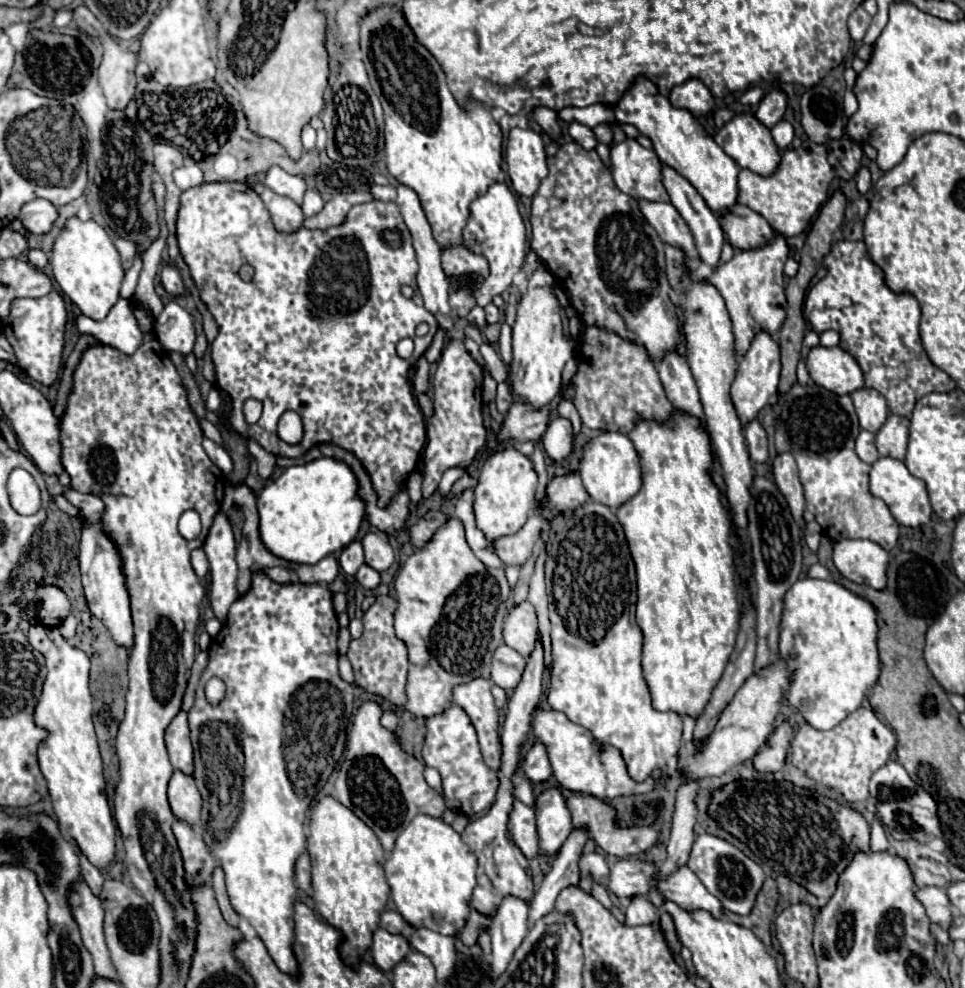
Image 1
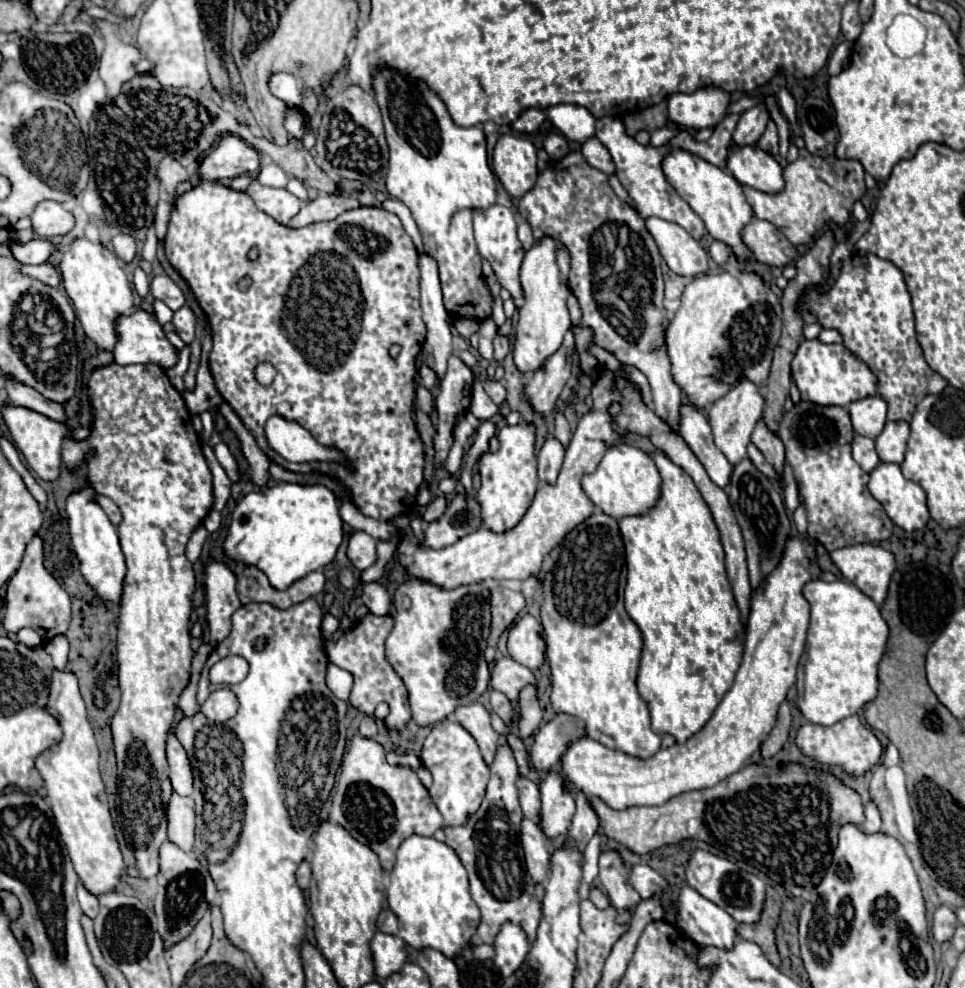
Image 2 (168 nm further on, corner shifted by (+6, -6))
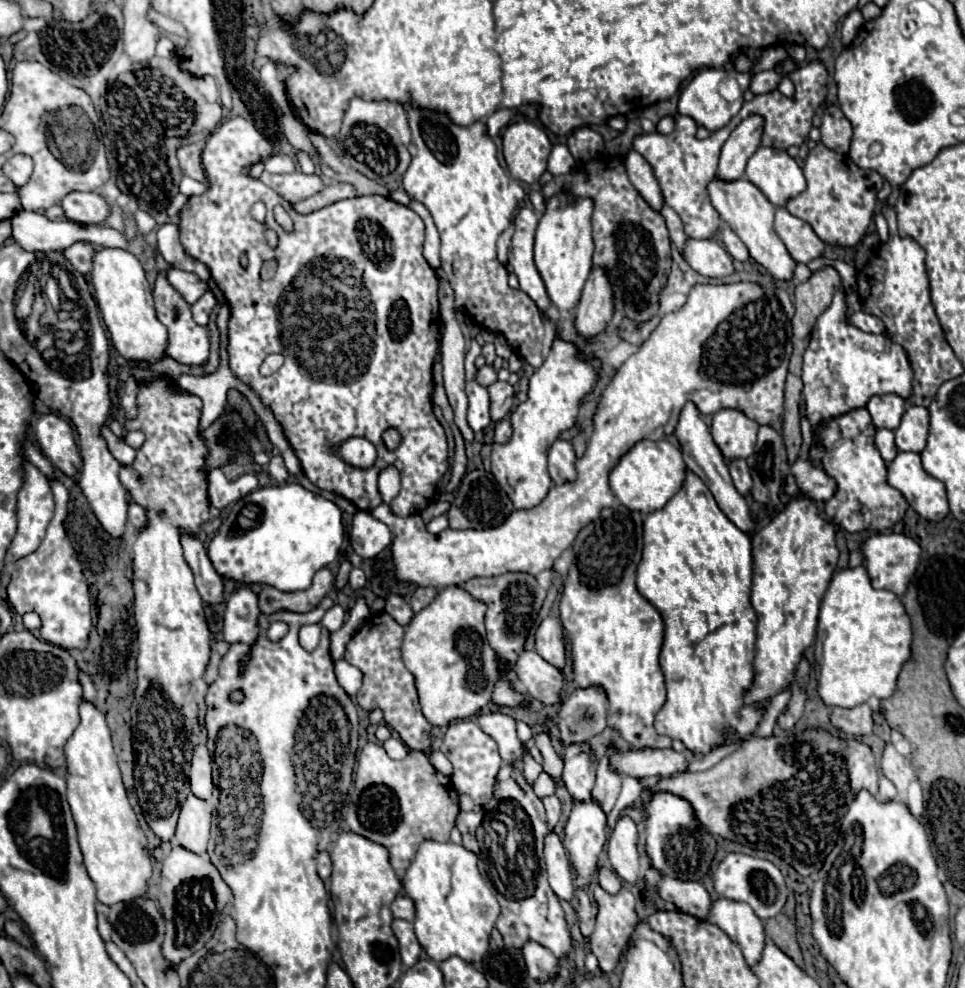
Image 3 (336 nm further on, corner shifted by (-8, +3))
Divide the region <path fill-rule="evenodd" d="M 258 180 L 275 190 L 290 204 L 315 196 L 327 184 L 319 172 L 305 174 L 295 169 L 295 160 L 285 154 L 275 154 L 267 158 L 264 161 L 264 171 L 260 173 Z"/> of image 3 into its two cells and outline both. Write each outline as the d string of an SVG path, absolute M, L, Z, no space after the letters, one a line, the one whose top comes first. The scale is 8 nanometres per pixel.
M275 154L264 161L264 171L272 174L286 174L295 170L295 160L285 154Z
M298 169L286 174L272 174L263 171L258 176L258 180L261 180L268 188L275 190L279 196L290 204L296 204L301 200L315 196L327 184L325 178L319 172L305 174Z

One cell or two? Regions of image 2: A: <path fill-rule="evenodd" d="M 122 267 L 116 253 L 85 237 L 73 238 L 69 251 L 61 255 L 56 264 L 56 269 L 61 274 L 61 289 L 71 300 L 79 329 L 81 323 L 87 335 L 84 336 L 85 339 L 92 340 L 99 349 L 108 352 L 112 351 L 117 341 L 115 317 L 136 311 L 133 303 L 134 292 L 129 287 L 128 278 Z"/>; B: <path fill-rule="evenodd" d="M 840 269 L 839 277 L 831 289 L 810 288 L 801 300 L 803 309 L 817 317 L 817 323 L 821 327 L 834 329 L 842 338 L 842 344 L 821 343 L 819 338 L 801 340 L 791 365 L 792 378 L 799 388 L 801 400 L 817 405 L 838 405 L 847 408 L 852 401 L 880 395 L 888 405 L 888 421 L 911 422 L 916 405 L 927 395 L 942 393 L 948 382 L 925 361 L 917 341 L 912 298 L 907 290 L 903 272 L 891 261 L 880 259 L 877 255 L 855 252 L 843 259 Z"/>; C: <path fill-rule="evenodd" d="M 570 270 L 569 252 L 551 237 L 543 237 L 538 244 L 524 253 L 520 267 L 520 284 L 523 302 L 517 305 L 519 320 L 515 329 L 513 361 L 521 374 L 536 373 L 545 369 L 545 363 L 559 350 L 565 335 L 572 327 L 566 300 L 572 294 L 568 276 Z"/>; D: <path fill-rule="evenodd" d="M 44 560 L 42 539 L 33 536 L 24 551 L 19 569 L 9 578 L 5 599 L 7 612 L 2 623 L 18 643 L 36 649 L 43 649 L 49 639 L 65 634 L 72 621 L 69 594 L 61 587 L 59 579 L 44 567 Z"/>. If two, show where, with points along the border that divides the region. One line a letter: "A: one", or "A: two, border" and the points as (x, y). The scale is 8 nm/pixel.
A: one
B: two, border (842, 343), (870, 370), (874, 376), (878, 394)
C: one
D: two, border (14, 636), (22, 628), (29, 627), (46, 641)

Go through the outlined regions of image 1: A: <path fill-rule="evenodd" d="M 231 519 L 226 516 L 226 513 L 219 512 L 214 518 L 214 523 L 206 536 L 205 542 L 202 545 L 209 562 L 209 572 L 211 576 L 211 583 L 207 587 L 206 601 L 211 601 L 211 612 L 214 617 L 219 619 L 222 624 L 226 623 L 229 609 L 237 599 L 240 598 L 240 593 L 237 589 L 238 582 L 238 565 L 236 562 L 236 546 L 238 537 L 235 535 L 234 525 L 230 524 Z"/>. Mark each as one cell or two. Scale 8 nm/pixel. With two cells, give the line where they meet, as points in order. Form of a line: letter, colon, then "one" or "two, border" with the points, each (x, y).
A: one

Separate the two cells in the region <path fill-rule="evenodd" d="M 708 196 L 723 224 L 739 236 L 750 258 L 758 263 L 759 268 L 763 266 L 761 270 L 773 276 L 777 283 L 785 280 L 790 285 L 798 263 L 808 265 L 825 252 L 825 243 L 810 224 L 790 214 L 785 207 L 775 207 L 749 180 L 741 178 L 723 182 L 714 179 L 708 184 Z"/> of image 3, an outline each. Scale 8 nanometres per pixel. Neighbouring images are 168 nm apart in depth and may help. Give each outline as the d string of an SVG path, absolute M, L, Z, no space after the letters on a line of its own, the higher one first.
M744 178L734 182L714 179L708 184L708 196L723 224L739 236L749 251L750 258L758 263L759 268L763 266L761 270L773 276L777 283L780 283L780 280L785 280L787 285L793 283L798 263L793 260L784 242L775 232L775 205L771 204L760 190Z
M776 207L774 227L797 263L808 265L825 252L825 243L815 234L811 225L790 214L785 207Z

